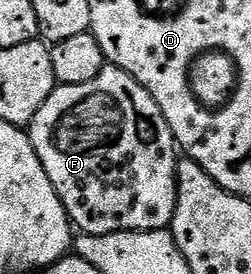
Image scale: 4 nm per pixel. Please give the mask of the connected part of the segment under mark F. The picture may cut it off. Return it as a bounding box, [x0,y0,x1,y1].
[30,67,178,237]

